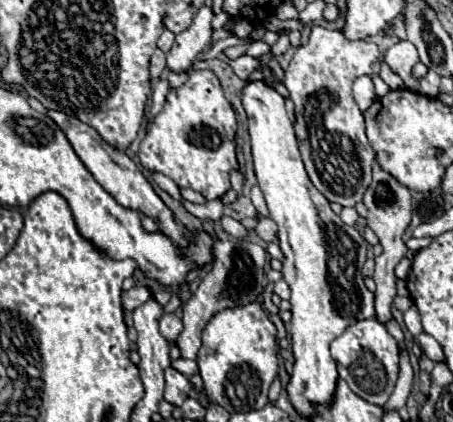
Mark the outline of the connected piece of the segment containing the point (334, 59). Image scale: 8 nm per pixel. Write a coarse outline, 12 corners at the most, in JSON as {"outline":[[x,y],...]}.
{"outline":[[313,27],[283,75],[311,183],[353,207],[375,153],[351,85],[371,41]]}

